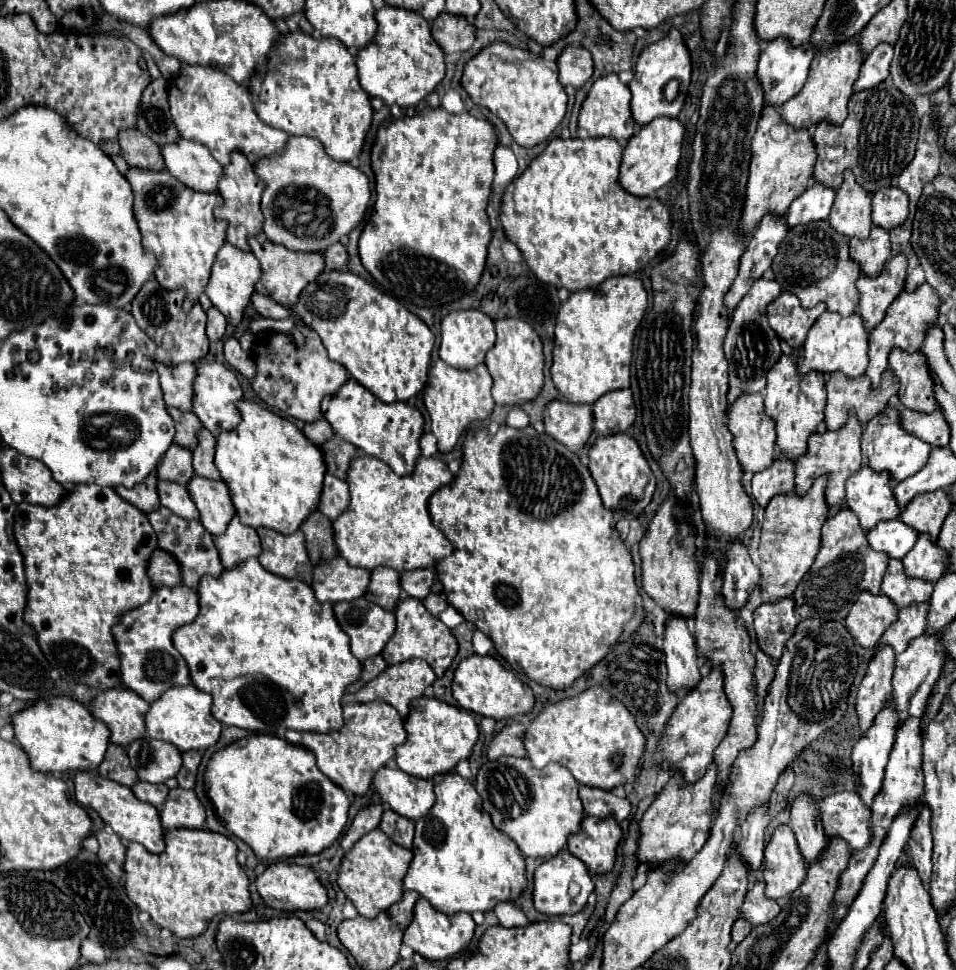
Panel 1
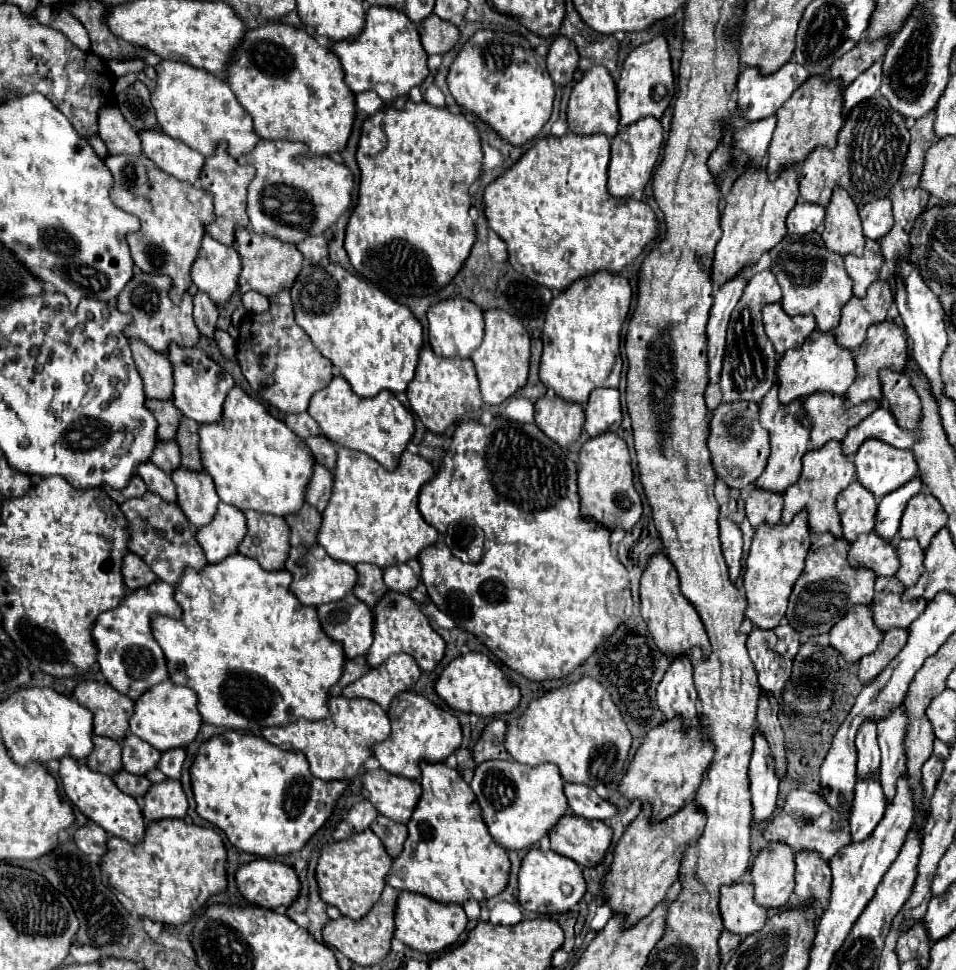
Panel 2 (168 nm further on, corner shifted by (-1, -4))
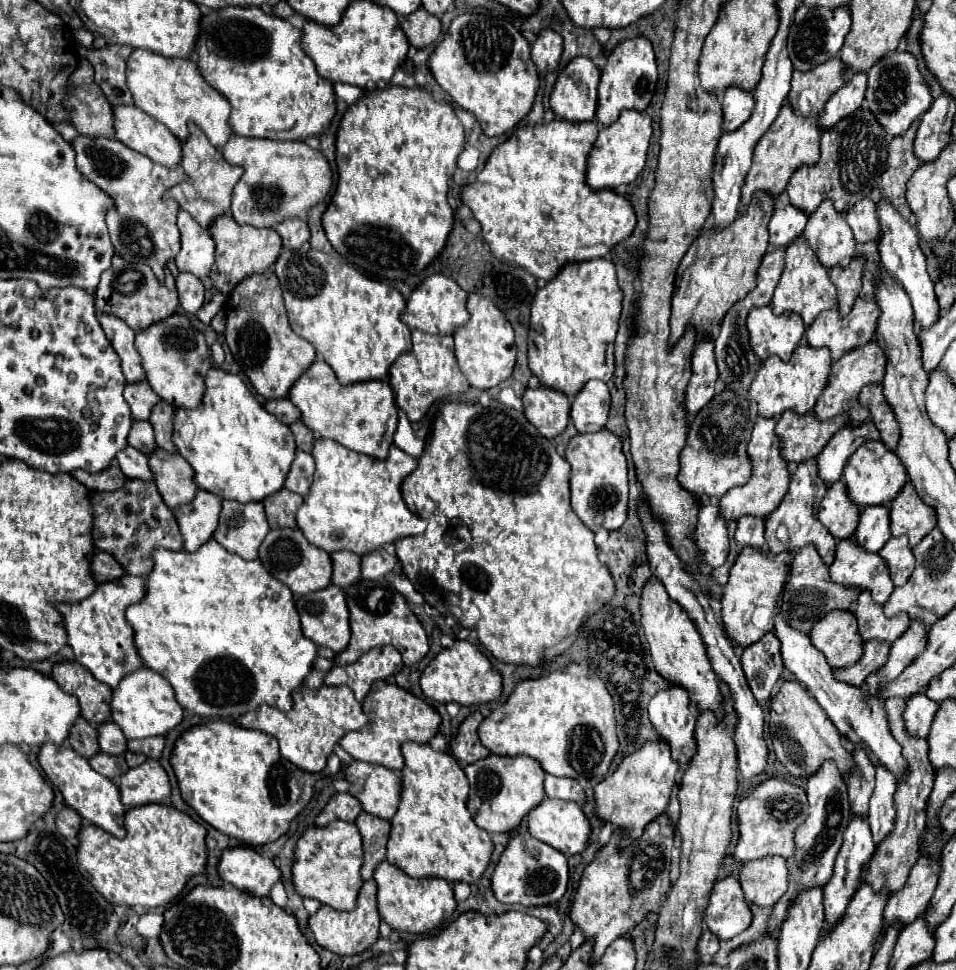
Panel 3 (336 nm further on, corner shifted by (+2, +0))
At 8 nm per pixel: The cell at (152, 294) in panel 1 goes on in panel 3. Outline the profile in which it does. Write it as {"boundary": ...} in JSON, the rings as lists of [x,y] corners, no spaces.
{"boundary":[[[114,254],[112,266],[102,274],[96,290],[96,310],[98,312],[110,312],[118,318],[122,318],[132,330],[144,330],[152,322],[160,322],[168,316],[172,316],[178,310],[178,294],[174,286],[174,276],[166,270],[164,284],[160,284],[150,270],[150,266],[144,264],[130,264]]]}

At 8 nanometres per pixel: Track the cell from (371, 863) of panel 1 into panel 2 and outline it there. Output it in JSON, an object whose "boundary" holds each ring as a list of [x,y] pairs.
{"boundary":[[[365,830],[363,834],[353,834],[343,842],[335,842],[323,848],[319,864],[317,864],[317,882],[321,888],[321,898],[337,906],[341,914],[359,920],[363,918],[371,906],[379,900],[387,884],[387,874],[391,872],[393,856],[387,854],[381,840],[373,834],[373,830]]]}

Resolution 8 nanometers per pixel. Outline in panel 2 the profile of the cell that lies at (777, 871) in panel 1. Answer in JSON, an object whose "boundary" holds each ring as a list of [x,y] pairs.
{"boundary":[[[769,842],[753,866],[755,902],[765,908],[781,908],[795,890],[795,852],[785,842]]]}

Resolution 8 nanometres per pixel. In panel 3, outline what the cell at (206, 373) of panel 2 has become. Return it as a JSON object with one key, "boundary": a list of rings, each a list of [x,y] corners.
{"boundary":[[[184,312],[168,316],[168,318],[164,318],[164,322],[154,322],[154,326],[148,326],[148,330],[144,330],[144,332],[136,332],[136,350],[142,356],[142,366],[144,366],[150,388],[162,400],[166,400],[174,408],[200,406],[200,400],[204,396],[204,376],[206,376],[208,368],[212,368],[212,358],[210,358],[210,348],[206,344],[204,334],[200,334],[194,328],[194,324],[190,322],[190,318]]]}

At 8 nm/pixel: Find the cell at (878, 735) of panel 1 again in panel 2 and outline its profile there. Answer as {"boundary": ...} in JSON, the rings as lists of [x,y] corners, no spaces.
{"boundary":[[[875,774],[875,778],[857,778],[853,808],[849,814],[853,842],[865,840],[871,834],[871,830],[879,824],[879,818],[883,818],[885,804],[879,774]]]}

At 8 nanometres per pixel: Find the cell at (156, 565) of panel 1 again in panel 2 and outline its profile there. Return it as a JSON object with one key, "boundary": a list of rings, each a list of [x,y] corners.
{"boundary":[[[127,554],[123,560],[123,578],[125,578],[125,586],[129,590],[139,590],[143,586],[149,586],[151,582],[157,582],[157,574],[153,574],[151,566],[147,566],[143,562],[143,558],[139,558],[137,554]]]}

